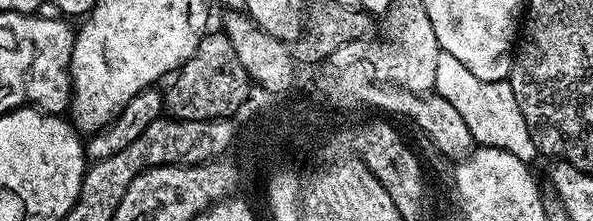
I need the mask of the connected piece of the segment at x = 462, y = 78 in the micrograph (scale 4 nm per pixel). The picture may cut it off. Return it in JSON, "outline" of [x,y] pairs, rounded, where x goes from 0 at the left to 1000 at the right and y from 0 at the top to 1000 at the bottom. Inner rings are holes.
{"outline":[[[742,231],[730,371],[734,371],[732,425],[757,457],[766,493],[777,511],[806,661],[852,674],[853,688],[865,692],[868,710],[887,738],[907,715],[909,688],[857,362],[835,376],[811,367],[808,348],[791,326],[784,294],[777,294],[777,276],[764,258],[764,240]]]}

